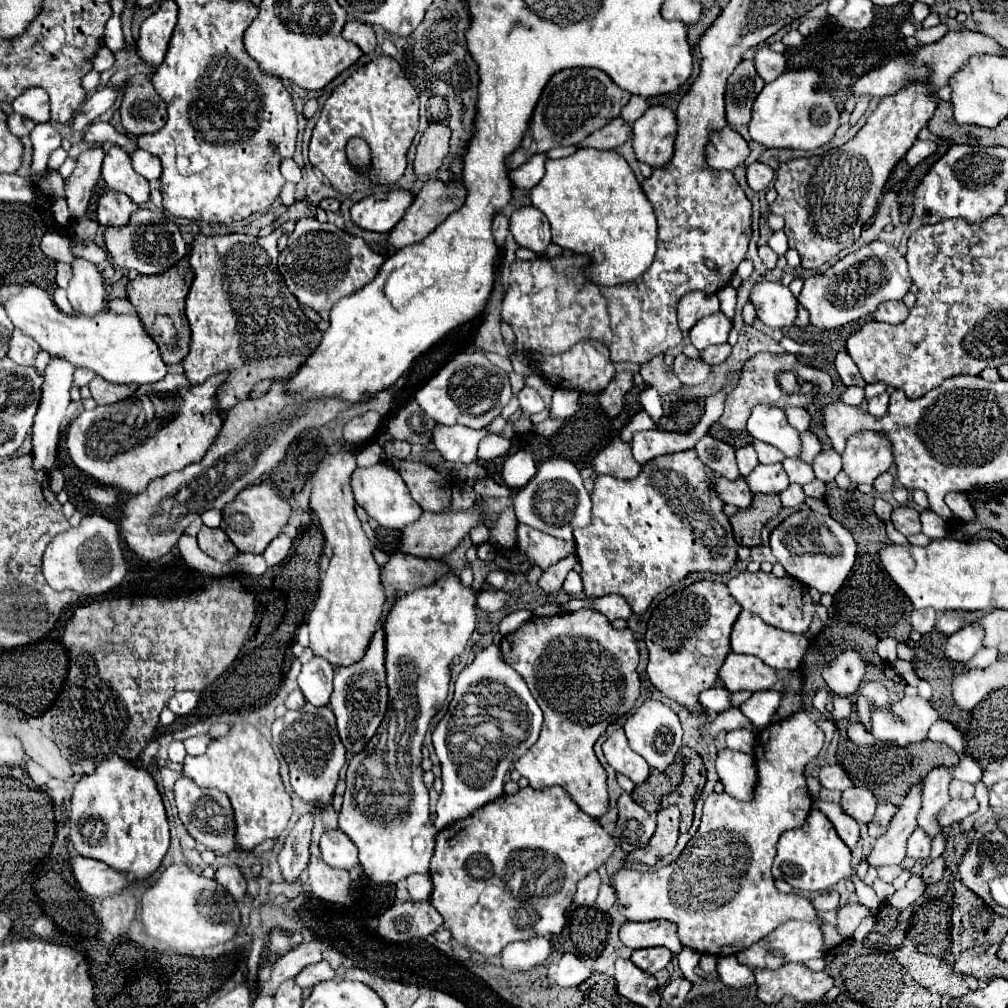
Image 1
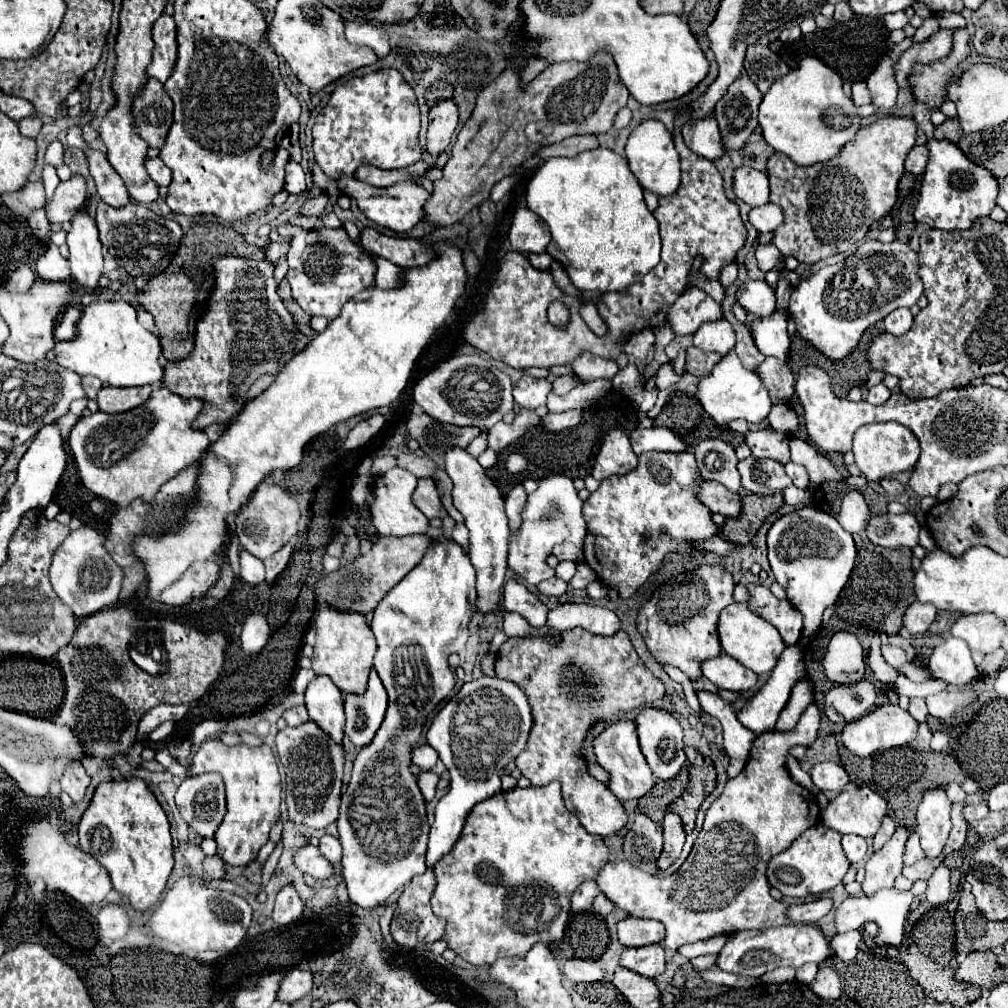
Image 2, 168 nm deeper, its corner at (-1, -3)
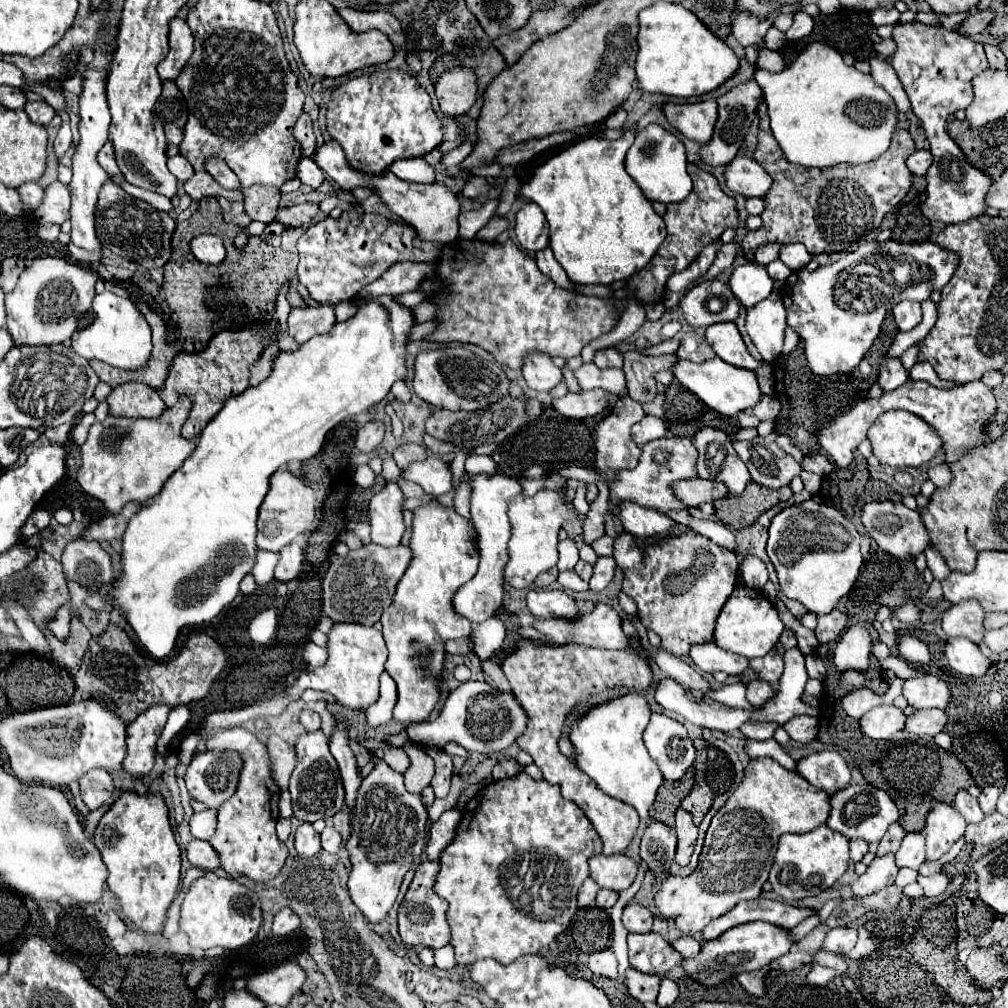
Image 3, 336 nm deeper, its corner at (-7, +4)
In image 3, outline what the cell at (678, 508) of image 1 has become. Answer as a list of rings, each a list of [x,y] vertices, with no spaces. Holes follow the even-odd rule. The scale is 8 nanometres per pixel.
[[[665,437],[659,441],[649,441],[641,447],[641,457],[635,469],[617,471],[615,481],[609,483],[609,501],[617,507],[623,501],[631,501],[641,507],[655,509],[663,515],[679,509],[689,511],[689,507],[673,493],[673,483],[681,479],[697,479],[697,449],[693,441],[689,437]]]

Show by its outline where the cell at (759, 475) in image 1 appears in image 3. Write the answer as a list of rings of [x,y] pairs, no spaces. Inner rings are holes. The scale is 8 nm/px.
[[[755,437],[745,443],[733,441],[733,445],[747,465],[751,479],[763,487],[781,489],[801,473],[801,465],[769,437]]]

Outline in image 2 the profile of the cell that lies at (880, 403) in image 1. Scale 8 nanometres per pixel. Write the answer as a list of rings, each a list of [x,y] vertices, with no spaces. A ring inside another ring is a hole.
[[[879,382],[877,386],[873,386],[873,388],[869,390],[869,394],[867,394],[867,402],[873,404],[873,406],[879,406],[879,404],[885,404],[889,396],[891,396],[891,390],[889,390],[883,382]]]

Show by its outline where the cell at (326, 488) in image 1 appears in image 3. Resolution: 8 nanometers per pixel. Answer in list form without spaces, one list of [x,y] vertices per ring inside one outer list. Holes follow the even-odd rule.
[[[333,623],[327,641],[327,661],[323,667],[306,669],[299,676],[299,681],[287,689],[292,699],[298,699],[307,689],[323,689],[331,693],[347,709],[365,709],[377,701],[379,695],[379,675],[387,661],[387,647],[381,631],[373,625],[361,623]]]

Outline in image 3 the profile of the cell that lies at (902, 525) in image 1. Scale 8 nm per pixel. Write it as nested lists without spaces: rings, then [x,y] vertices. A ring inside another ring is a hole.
[[[875,501],[875,503],[867,503],[863,507],[863,515],[861,521],[865,525],[867,535],[887,553],[895,555],[895,557],[915,557],[917,553],[925,551],[925,547],[929,545],[929,533],[921,521],[919,511],[907,509],[903,503],[895,503],[895,501]]]

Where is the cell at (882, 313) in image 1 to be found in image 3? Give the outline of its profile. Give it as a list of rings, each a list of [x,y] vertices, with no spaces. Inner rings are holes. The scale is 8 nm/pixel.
[[[901,301],[893,307],[893,317],[899,331],[911,331],[921,323],[921,305],[917,301]]]

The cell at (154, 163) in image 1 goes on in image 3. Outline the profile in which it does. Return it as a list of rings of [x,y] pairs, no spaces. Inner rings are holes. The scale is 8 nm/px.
[[[181,155],[169,157],[169,159],[167,159],[167,167],[169,167],[169,171],[171,171],[179,181],[187,181],[187,179],[193,177],[193,167],[191,167],[191,163],[189,163],[185,157],[181,157]]]

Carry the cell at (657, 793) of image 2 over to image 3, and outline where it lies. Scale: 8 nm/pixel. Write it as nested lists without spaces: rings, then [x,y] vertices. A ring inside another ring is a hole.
[[[689,769],[685,773],[685,779],[679,779],[677,783],[669,783],[665,781],[655,797],[655,803],[651,807],[651,817],[665,823],[665,825],[673,825],[673,815],[679,809],[683,797],[691,791],[693,787],[693,769]]]

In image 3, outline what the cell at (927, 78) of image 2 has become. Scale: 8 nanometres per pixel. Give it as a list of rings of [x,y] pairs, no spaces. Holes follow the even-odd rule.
[[[917,21],[909,25],[897,23],[893,29],[893,39],[897,41],[897,51],[893,53],[891,65],[909,95],[913,113],[923,123],[931,145],[929,149],[933,153],[933,165],[925,175],[927,199],[921,211],[927,219],[937,219],[943,223],[963,223],[975,219],[987,209],[985,197],[993,185],[993,179],[977,167],[969,167],[963,151],[945,131],[945,121],[949,113],[965,109],[973,101],[971,79],[987,69],[983,45],[955,31],[921,25]]]

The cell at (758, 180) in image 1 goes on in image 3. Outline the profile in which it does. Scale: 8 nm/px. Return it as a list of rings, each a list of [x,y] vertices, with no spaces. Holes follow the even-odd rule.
[[[735,157],[725,171],[725,183],[739,195],[765,197],[771,187],[771,177],[755,159]]]

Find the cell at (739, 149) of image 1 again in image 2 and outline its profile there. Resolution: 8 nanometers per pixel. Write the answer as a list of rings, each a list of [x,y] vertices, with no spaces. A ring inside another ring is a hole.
[[[715,116],[685,122],[681,128],[681,134],[683,134],[685,144],[695,154],[699,154],[707,160],[715,160],[715,158],[721,158],[725,154]]]

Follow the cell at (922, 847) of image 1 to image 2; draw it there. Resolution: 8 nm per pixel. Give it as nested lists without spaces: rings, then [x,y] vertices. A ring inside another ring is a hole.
[[[913,832],[905,844],[905,854],[903,854],[903,862],[909,866],[909,864],[915,864],[917,860],[925,858],[923,854],[923,848],[919,846],[919,834]]]

